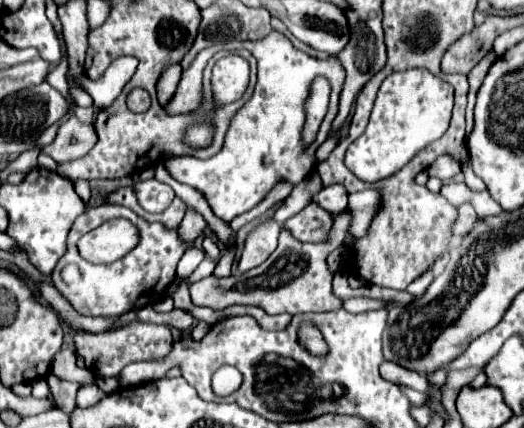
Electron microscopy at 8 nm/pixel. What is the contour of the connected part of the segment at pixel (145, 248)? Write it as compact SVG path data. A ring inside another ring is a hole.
M123 205L89 207L89 211L85 211L81 217L75 219L75 223L69 231L69 251L61 257L61 263L57 263L57 267L53 269L53 285L73 305L73 309L77 313L93 315L93 317L97 317L97 315L121 315L121 313L139 309L147 301L153 303L153 301L161 299L163 291L175 279L175 267L177 267L181 255L189 247L191 245L183 245L179 241L177 231L165 229L161 223L149 223L143 217L137 217L137 213L133 213L131 209L127 209ZM113 217L125 217L125 219L133 221L141 231L141 243L129 255L125 255L123 259L119 259L111 265L91 265L91 263L87 263L83 257L79 257L75 239L81 239L93 227L99 227L99 223L105 223ZM69 263L77 265L79 273L81 273L79 281L75 281L75 283L65 283L65 279L63 279L63 269Z

